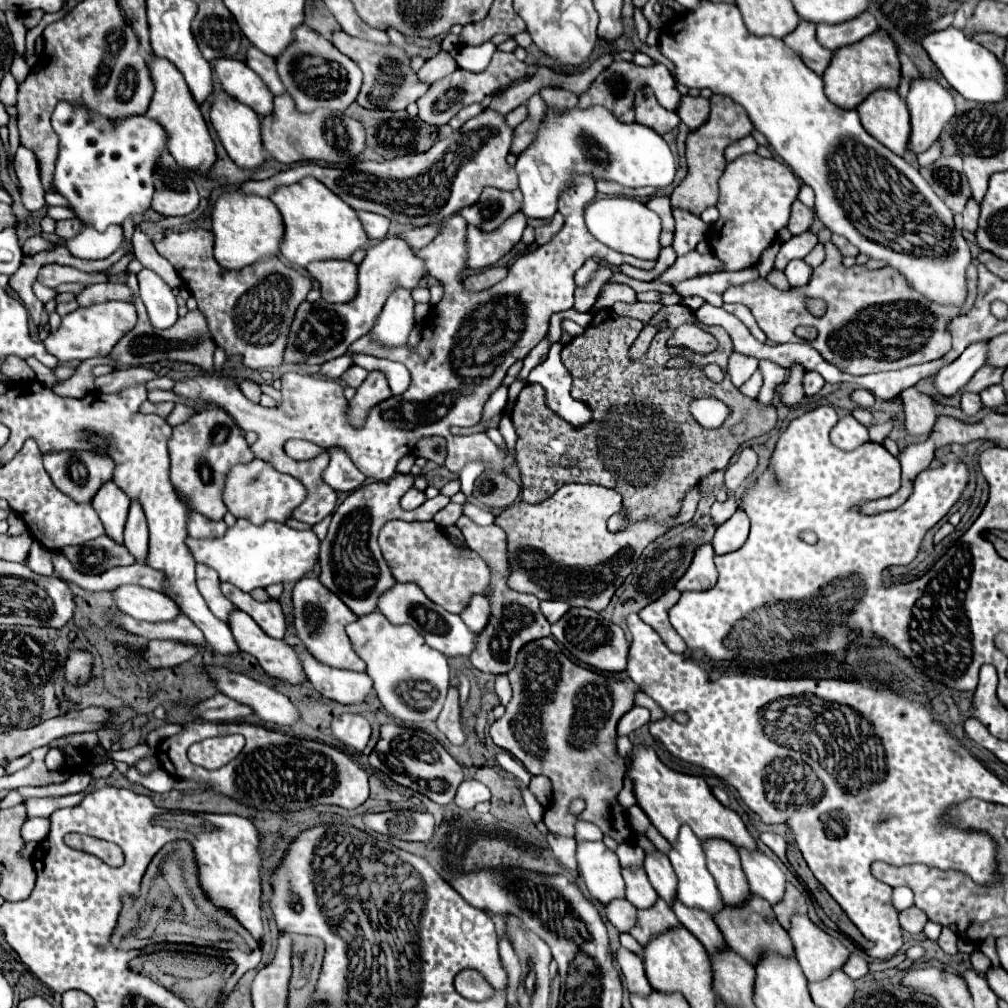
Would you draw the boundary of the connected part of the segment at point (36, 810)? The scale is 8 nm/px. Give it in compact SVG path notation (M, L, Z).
M76 793L76 795L66 795L66 797L57 798L30 798L24 801L24 805L28 807L28 815L30 817L49 818L52 811L62 809L62 807L74 807L84 799L84 793Z

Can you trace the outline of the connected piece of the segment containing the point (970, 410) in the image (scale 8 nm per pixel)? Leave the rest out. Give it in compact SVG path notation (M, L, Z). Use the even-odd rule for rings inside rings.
M964 393L962 395L962 411L966 417L974 417L982 407L984 405L980 401L980 395L976 395L976 393Z

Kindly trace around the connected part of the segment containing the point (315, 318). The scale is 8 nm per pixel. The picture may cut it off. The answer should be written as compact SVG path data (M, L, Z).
M386 237L380 243L374 243L366 259L358 267L358 291L356 299L348 303L324 303L322 299L316 303L304 301L292 321L288 343L284 349L282 365L322 365L330 359L336 359L348 351L348 347L366 335L376 325L376 315L382 311L388 295L396 285L406 289L414 289L424 273L424 261L418 259L412 249L398 237Z

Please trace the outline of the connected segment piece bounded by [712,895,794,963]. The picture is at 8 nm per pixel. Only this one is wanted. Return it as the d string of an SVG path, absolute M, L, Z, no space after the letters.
M752 895L752 899L748 899L748 903L744 903L744 907L722 907L720 915L714 915L712 919L720 927L726 945L730 949L734 949L738 955L742 955L748 963L758 961L760 949L776 951L786 957L794 957L794 947L792 947L788 931L782 929L780 923L776 921L770 903L766 899L760 899L758 895Z

